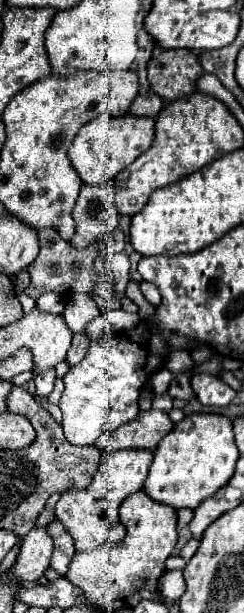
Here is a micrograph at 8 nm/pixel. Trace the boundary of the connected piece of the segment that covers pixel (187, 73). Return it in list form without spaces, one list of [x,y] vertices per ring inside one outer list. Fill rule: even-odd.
[[[153,49],[149,61],[151,91],[161,95],[165,103],[197,91],[197,79],[205,73],[197,55],[189,49]]]

